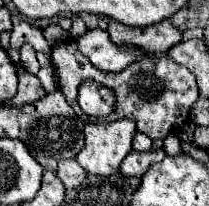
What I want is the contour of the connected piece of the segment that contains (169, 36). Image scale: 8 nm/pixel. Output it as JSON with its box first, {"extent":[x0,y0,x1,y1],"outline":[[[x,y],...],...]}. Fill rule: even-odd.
{"extent":[107,20,181,54],"outline":[[[111,20],[107,32],[113,44],[135,46],[147,54],[163,54],[173,48],[173,44],[181,42],[181,32],[171,24],[171,20],[161,20],[147,28],[131,28]]]}

